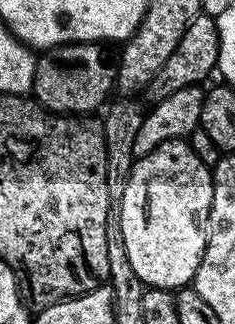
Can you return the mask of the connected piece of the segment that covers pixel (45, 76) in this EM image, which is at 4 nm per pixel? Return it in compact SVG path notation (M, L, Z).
M98 42L60 44L57 48L42 51L37 56L31 89L32 99L45 111L63 116L88 116L96 113L96 108L100 109L114 95L112 92L115 92L117 82L117 65L114 57L109 57L109 52L105 48L108 47Z

